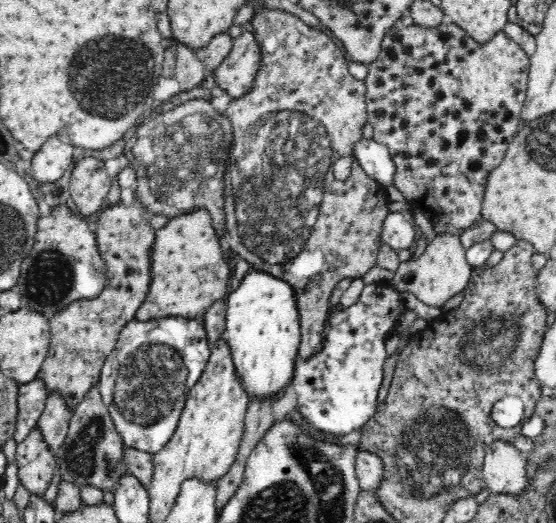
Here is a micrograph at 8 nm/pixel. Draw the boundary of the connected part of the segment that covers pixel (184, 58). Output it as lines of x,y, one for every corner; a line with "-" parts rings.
180,41
178,42
176,52
176,71
174,78
179,82
179,88
182,91
192,90
198,85
202,85
204,78
209,75
208,69
200,61
197,53
184,47

